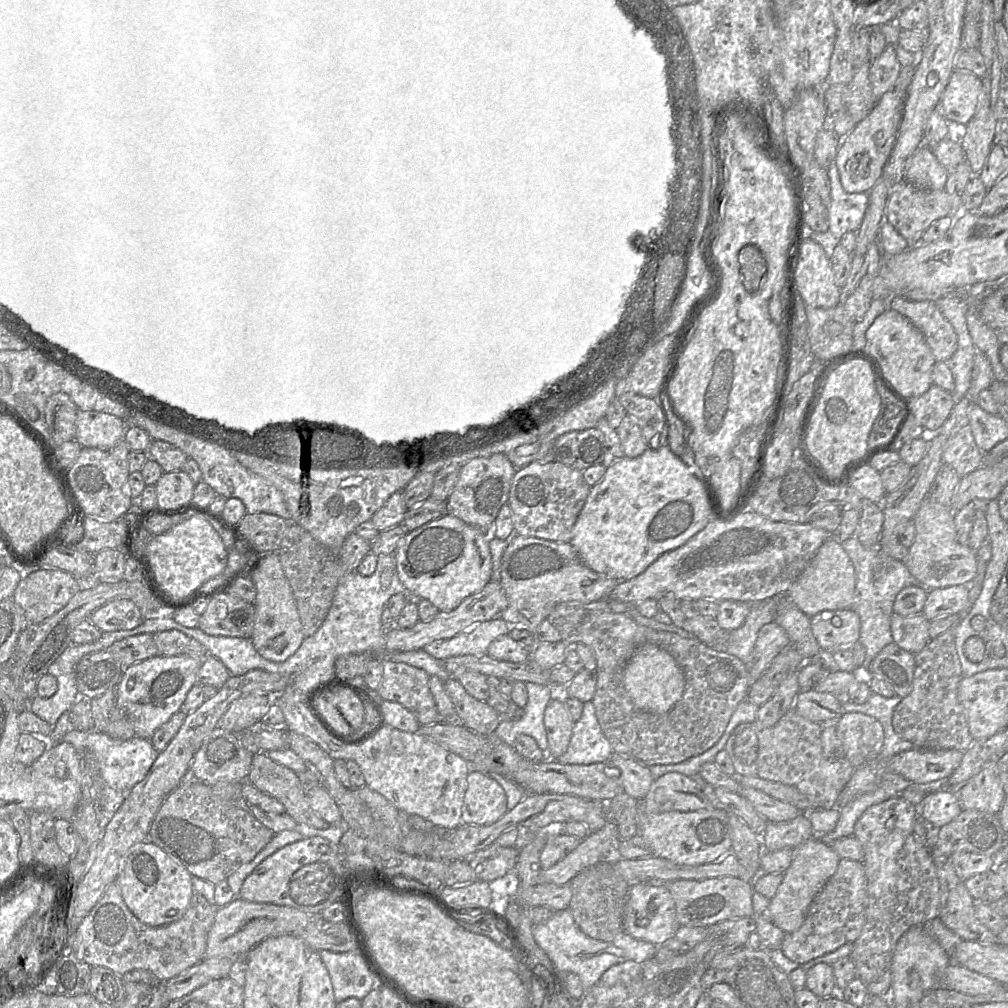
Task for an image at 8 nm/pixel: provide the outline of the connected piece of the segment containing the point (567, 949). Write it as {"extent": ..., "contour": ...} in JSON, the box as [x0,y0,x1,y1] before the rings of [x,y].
{"extent":[532,909,658,992],"contour":[[[569,909],[554,911],[547,921],[534,925],[532,935],[536,944],[547,955],[552,971],[559,978],[563,978],[563,974],[567,973],[576,974],[585,992],[592,988],[611,966],[625,962],[644,962],[653,958],[658,949],[655,944],[633,938],[625,932],[621,932],[610,942],[593,939],[582,932]]]}

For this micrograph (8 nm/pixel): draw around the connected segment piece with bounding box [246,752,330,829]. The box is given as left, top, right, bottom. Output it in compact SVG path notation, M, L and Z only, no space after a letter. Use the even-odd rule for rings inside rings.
M266 752L253 756L246 780L279 801L297 825L317 829L330 826L311 809L297 773L270 760Z

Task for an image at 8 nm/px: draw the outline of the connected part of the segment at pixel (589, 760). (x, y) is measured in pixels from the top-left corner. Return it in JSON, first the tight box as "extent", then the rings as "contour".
{"extent":[556,701,612,765],"contour":[[[591,701],[585,702],[580,719],[573,725],[567,751],[556,761],[582,765],[604,763],[609,761],[612,752],[600,728],[594,704]]]}

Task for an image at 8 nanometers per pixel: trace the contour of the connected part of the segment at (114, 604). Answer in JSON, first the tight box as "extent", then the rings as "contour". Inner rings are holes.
{"extent":[89,599,145,632],"contour":[[[130,599],[110,601],[95,610],[89,619],[102,632],[131,630],[145,621],[139,607]]]}

